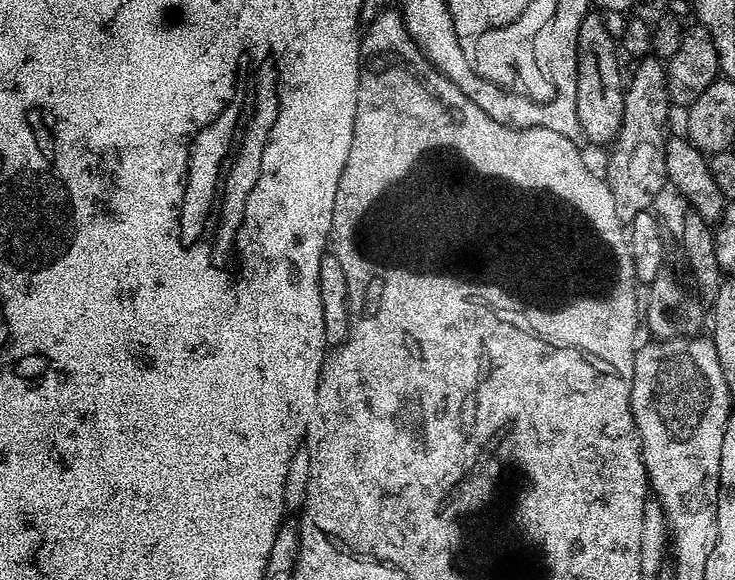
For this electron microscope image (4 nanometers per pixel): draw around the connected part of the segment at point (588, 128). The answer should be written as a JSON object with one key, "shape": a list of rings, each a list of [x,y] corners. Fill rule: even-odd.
{"shape":[[[596,10],[589,11],[586,18],[582,18],[582,26],[578,30],[578,46],[576,47],[576,85],[578,86],[578,98],[576,99],[576,109],[578,110],[578,122],[580,123],[580,135],[586,141],[589,140],[592,144],[605,144],[605,146],[611,145],[615,141],[616,135],[620,133],[620,125],[624,122],[624,89],[626,87],[625,81],[620,81],[620,60],[616,57],[618,53],[618,41],[614,38],[610,38],[609,31],[606,30],[604,25],[604,17]]]}

